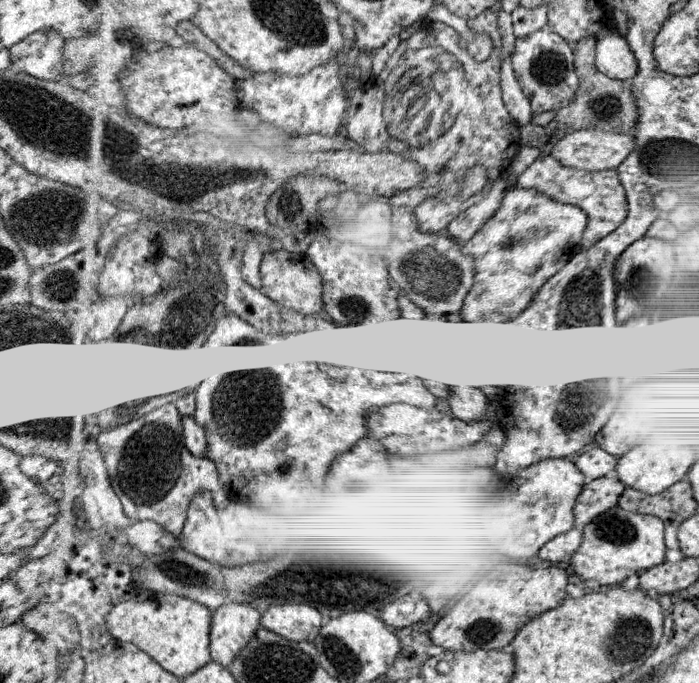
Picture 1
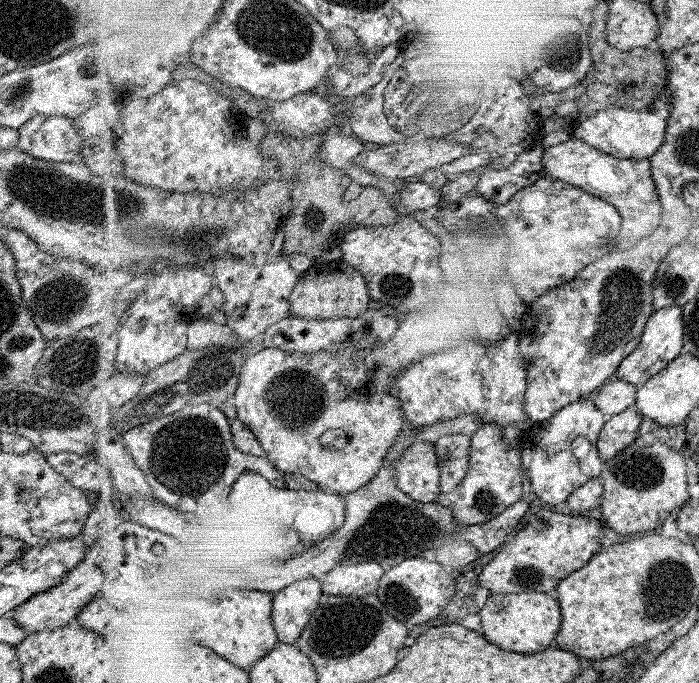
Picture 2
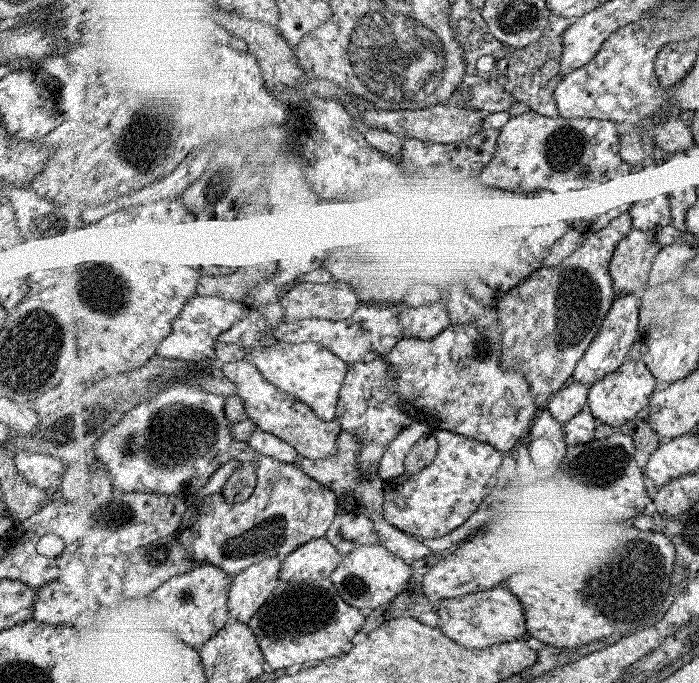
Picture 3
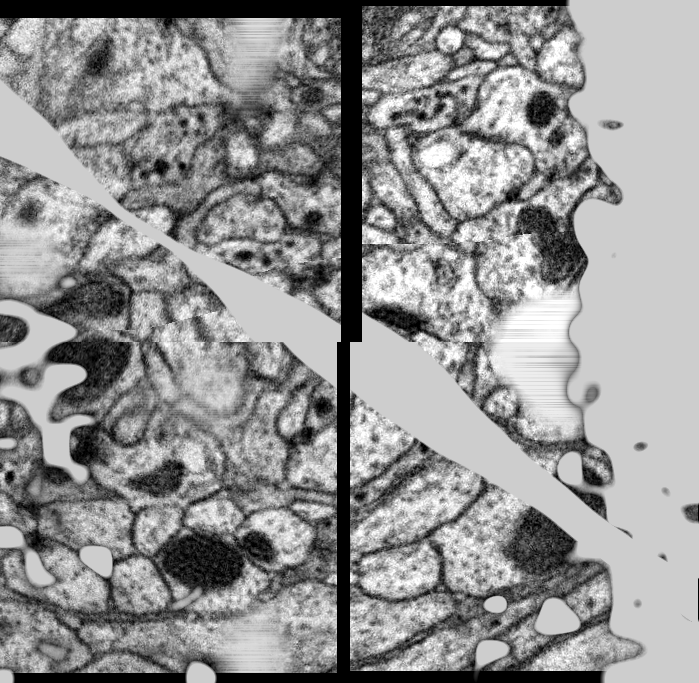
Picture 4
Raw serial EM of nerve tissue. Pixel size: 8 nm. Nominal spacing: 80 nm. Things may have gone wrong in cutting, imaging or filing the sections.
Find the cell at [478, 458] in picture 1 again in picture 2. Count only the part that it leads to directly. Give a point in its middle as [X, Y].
[385, 526]

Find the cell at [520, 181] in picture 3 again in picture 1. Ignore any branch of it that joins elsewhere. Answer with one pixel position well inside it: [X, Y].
[598, 189]

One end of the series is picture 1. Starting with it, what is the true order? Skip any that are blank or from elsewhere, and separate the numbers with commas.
1, 2, 4, 3

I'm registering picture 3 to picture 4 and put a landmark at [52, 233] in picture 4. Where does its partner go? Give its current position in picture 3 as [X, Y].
[127, 310]

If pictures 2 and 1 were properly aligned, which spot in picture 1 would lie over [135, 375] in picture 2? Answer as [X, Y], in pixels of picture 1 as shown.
[111, 310]

